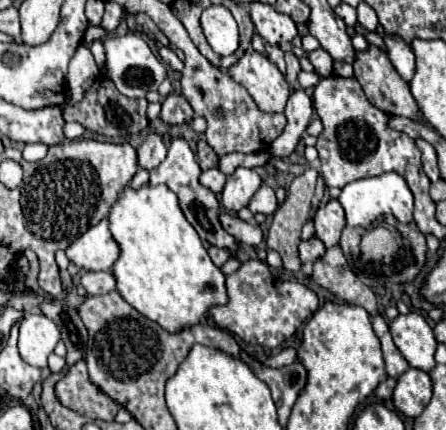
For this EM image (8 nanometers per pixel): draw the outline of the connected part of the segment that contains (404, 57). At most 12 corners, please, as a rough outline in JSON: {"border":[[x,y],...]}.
{"border":[[377,34],[389,48],[391,64],[409,82],[415,72],[415,56],[401,38]]}

